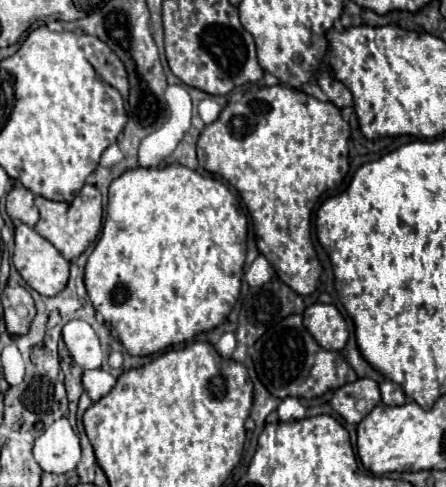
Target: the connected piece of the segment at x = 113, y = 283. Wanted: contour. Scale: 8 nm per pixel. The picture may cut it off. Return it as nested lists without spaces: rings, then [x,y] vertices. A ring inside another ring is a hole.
[[[170,165],[164,169],[130,169],[124,175],[120,175],[116,181],[110,183],[110,191],[108,191],[108,205],[106,205],[106,217],[104,217],[104,227],[102,227],[102,235],[94,247],[94,251],[88,257],[86,263],[86,275],[84,275],[84,285],[88,291],[88,297],[94,305],[94,309],[98,313],[102,313],[104,321],[108,321],[110,325],[114,325],[114,329],[118,331],[120,343],[126,347],[126,351],[130,355],[154,355],[160,353],[164,349],[168,349],[170,345],[178,345],[184,343],[188,339],[194,339],[198,333],[202,331],[210,331],[214,327],[218,327],[228,313],[232,311],[238,295],[240,295],[240,283],[242,283],[242,269],[244,269],[244,259],[246,259],[246,215],[242,213],[242,207],[238,203],[238,199],[230,193],[230,189],[212,177],[202,177],[200,173],[182,167],[182,165]]]

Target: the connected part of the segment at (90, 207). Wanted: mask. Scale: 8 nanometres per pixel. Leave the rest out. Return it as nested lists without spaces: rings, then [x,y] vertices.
[[[84,185],[70,203],[36,197],[36,209],[40,211],[40,221],[34,225],[34,229],[44,239],[48,239],[68,261],[76,259],[98,237],[98,231],[102,227],[102,195],[94,185]]]

